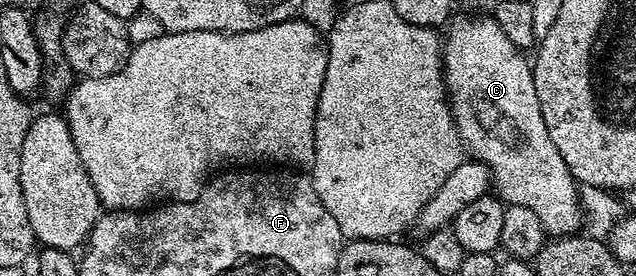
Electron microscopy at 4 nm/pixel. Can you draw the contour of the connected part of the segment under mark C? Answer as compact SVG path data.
M494 16L458 17L450 22L447 37L445 33L442 42L443 84L447 87L451 114L455 116L455 126L466 152L491 170L494 192L507 205L529 207L529 211L541 219L544 234L552 238L578 234L585 225L579 199L580 186L565 159L561 159L561 151L557 151L553 139L549 139L549 127L545 127L545 115L541 115L541 103L533 83L533 65L528 54L509 43L509 35L501 31Z

